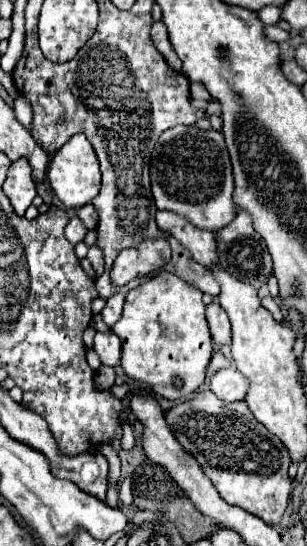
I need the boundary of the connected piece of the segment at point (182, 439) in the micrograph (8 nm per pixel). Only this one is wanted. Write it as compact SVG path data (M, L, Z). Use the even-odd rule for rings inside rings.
M205 390L193 400L169 408L165 420L177 442L185 452L195 456L201 470L227 504L245 508L271 526L281 522L291 496L291 478L287 472L291 456L285 444L253 418L245 402L227 404Z

